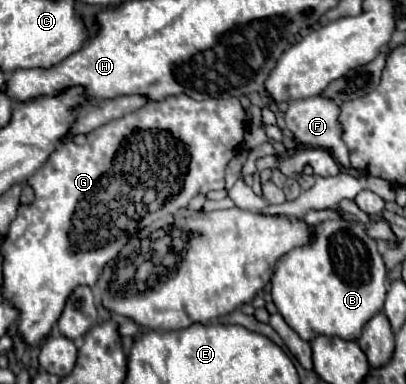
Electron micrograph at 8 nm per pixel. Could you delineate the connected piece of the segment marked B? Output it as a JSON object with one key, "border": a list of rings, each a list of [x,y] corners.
{"border":[[[328,219],[320,229],[316,229],[316,241],[312,245],[292,249],[282,259],[278,259],[272,277],[272,301],[284,321],[304,341],[312,341],[318,335],[338,335],[346,341],[358,341],[364,323],[382,311],[386,297],[386,267],[376,243],[368,237],[360,239],[360,233],[366,233],[362,225],[350,225],[342,219]]]}

